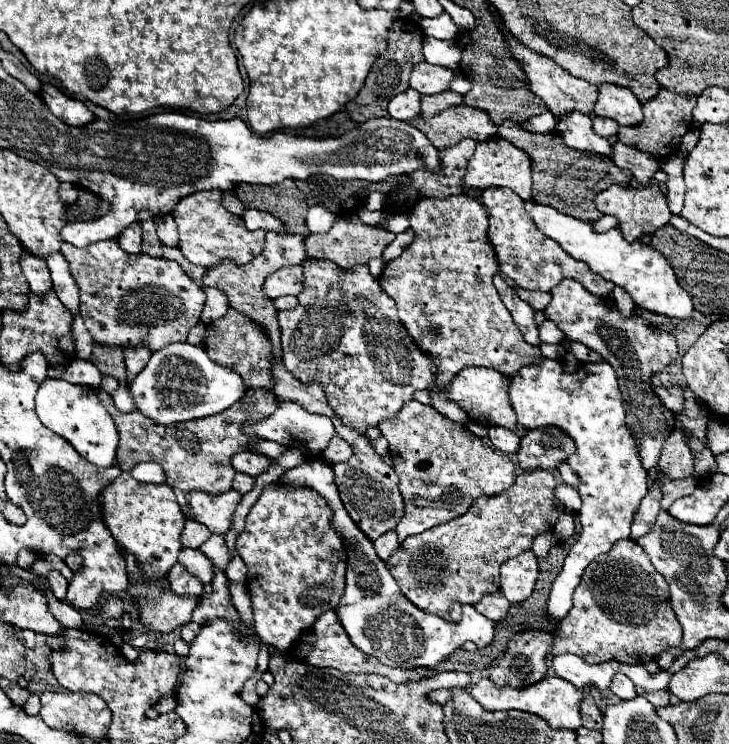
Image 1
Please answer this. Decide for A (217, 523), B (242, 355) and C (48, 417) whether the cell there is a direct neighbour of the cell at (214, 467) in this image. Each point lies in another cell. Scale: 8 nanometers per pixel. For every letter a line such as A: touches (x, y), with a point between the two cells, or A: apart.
A: touches (203, 492)
B: touches (259, 387)
C: touches (113, 422)

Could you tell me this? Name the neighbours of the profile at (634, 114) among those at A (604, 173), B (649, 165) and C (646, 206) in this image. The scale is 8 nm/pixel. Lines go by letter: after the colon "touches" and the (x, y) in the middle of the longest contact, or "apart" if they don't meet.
A: apart
B: apart
C: apart

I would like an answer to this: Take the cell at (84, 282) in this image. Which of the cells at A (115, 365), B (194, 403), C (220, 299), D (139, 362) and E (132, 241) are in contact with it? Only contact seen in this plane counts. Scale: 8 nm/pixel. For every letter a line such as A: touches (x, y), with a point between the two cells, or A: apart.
A: touches (108, 346)
B: touches (169, 344)
C: touches (203, 305)
D: touches (137, 346)
E: touches (126, 250)

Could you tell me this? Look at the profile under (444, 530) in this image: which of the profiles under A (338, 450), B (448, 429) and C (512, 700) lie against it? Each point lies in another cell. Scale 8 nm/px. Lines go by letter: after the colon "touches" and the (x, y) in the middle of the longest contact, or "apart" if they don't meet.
A: apart
B: touches (464, 512)
C: apart

